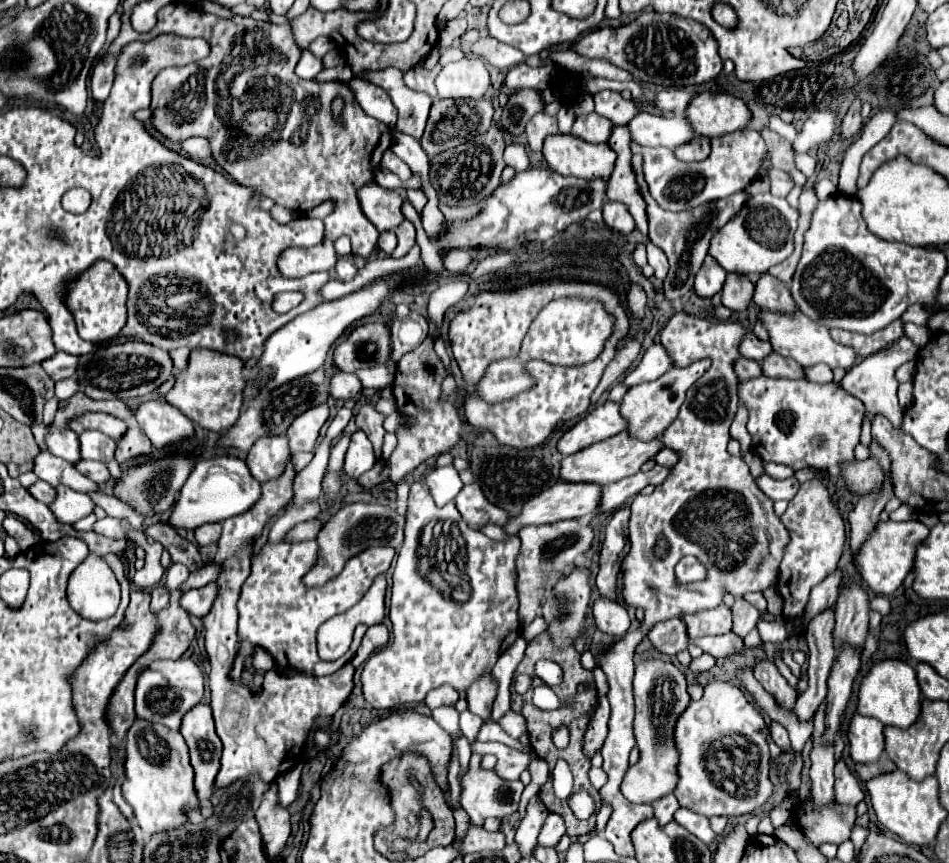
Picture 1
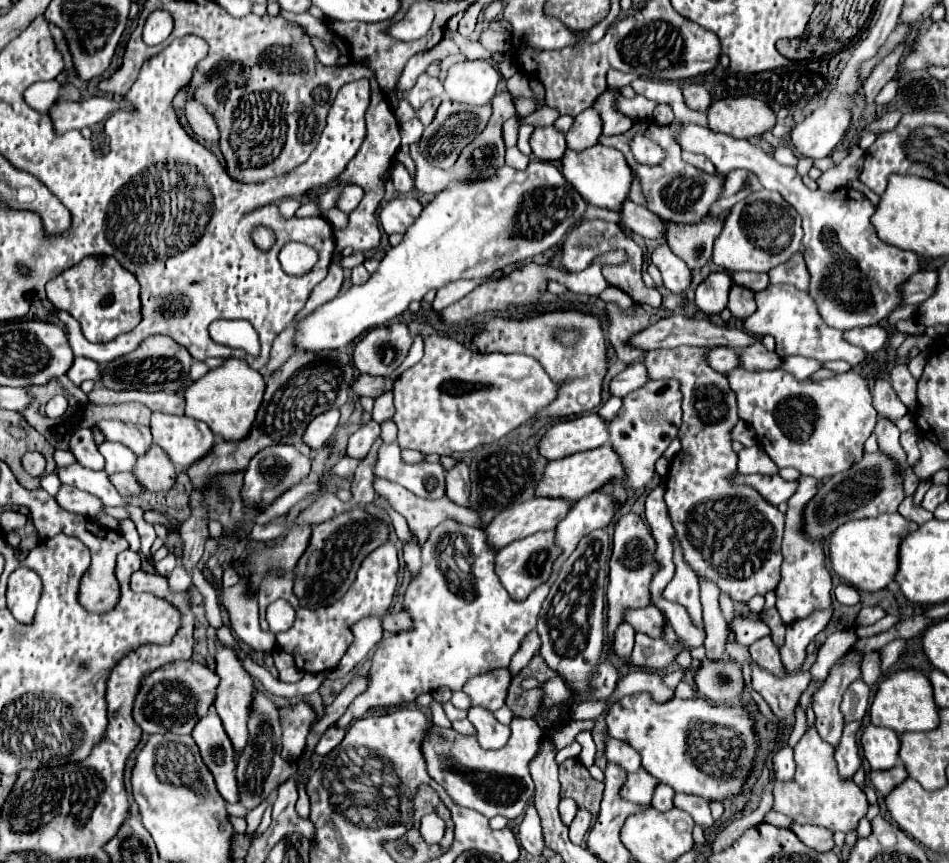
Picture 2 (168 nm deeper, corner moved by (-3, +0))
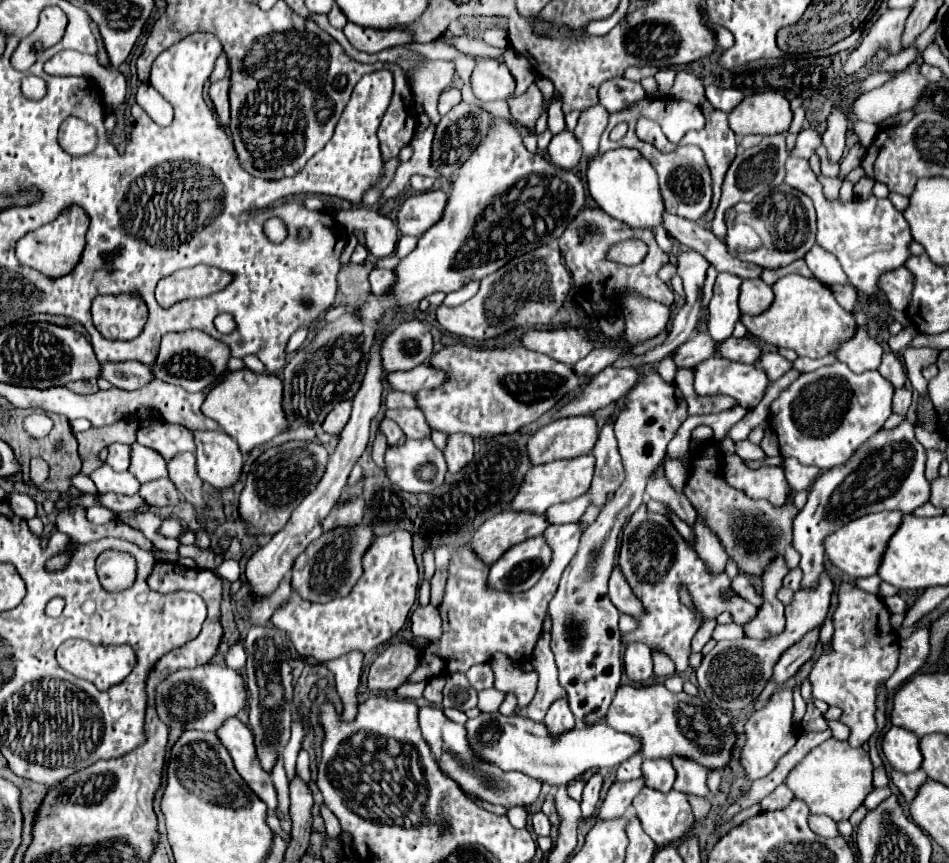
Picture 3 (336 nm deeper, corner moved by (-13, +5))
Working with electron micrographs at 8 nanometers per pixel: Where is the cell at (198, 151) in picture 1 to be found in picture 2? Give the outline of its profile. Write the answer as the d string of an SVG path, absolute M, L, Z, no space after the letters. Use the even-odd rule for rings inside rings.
M190 99L190 101L186 101L184 113L186 113L190 129L194 131L194 135L198 139L202 139L206 143L218 143L220 133L218 133L216 121L214 121L214 117L210 117L210 113L206 111L204 105L200 105L198 101Z

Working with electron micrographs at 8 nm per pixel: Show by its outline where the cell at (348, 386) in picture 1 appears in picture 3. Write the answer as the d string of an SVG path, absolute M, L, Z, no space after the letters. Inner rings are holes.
M420 364L408 372L390 372L386 374L386 380L390 384L392 390L400 390L400 392L418 392L422 388L430 390L430 388L436 388L444 382L444 372L432 368L432 366L426 366L426 364Z

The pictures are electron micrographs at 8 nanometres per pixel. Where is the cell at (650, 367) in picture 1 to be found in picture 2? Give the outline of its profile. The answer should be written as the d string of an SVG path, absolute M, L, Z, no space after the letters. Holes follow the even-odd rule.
M638 361L638 363L628 365L628 367L626 367L622 373L618 373L616 377L612 377L608 389L610 389L610 393L612 393L614 397L624 397L626 393L642 387L646 381L648 381L648 377L646 377L646 367L644 367L642 361Z

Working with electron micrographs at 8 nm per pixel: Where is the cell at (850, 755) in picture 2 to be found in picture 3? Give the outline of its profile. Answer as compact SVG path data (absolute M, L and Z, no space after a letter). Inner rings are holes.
M842 582L840 586L840 594L838 594L838 608L832 616L834 622L834 636L832 642L824 648L824 654L816 660L812 672L810 672L810 684L812 684L812 696L816 700L826 702L828 706L840 706L844 710L840 722L844 722L850 728L850 738L848 742L854 744L854 748L860 748L862 744L866 744L872 734L876 732L876 686L882 680L888 680L896 666L898 666L898 638L894 634L894 630L890 628L890 612L886 608L884 602L880 602L878 596L868 594L848 582Z

